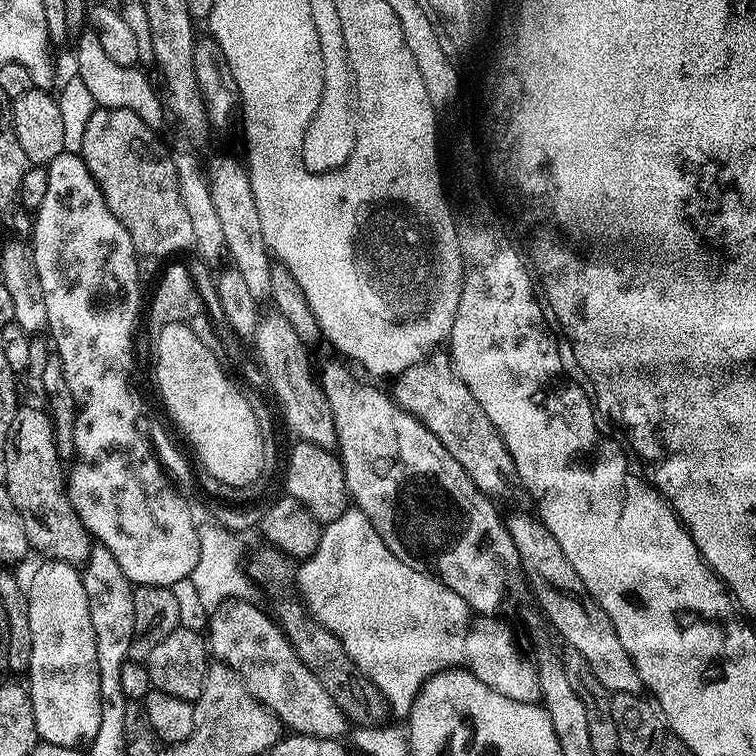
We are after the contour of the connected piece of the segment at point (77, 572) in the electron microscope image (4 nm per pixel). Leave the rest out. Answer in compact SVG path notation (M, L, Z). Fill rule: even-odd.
M49 559L43 563L26 584L30 639L34 641L26 687L34 710L37 737L46 737L50 744L80 748L91 745L98 734L98 722L102 722L98 646L90 623L90 602L86 602L82 572L77 565Z

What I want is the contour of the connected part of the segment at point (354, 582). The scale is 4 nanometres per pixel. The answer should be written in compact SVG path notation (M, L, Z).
M355 506L348 507L338 518L323 525L314 554L294 572L294 584L304 595L302 600L307 614L339 638L357 673L365 676L383 693L391 713L400 718L407 717L411 712L420 687L435 672L455 668L463 661L466 634L472 618L464 599L437 580L435 575L428 573L427 576L426 573L394 558L386 542L382 542L374 530L370 518L366 518L364 511Z

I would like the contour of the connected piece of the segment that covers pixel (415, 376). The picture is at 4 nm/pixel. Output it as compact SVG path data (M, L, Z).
M429 362L410 364L406 371L395 377L396 389L390 395L415 420L428 427L430 434L450 450L450 454L466 470L466 474L490 498L512 496L518 490L518 470L514 458L505 446L500 431L486 418L486 410L474 402L474 394L456 376L451 367L435 368Z

